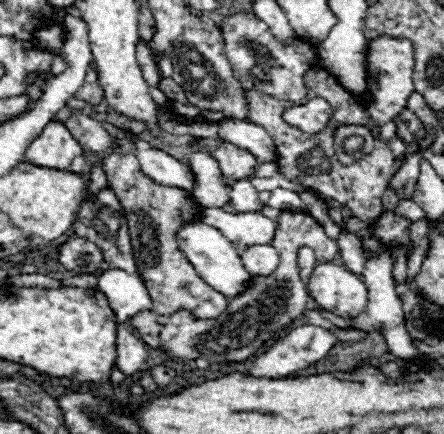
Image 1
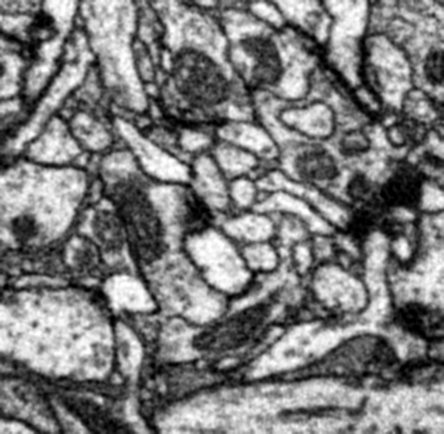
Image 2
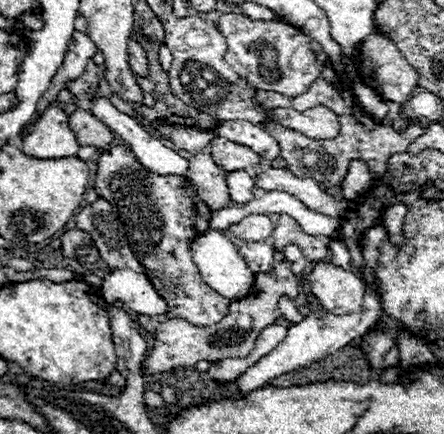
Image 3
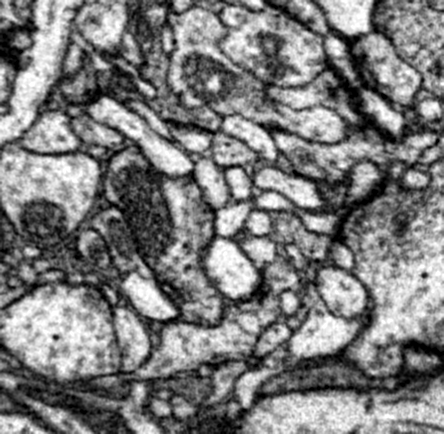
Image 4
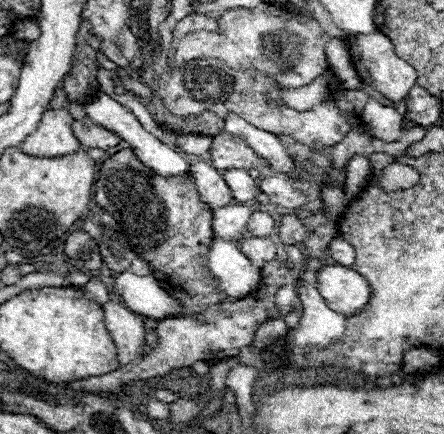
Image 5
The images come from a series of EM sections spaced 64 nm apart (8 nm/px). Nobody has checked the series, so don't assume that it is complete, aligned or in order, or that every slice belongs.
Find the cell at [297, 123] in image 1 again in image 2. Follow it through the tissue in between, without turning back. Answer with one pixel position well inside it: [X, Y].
[317, 120]

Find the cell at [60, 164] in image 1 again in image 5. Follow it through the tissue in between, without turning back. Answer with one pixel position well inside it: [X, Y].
[53, 138]

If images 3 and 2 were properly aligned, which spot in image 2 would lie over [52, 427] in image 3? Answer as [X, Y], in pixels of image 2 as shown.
[53, 424]

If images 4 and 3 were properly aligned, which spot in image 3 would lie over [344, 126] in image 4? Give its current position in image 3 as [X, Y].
[342, 124]

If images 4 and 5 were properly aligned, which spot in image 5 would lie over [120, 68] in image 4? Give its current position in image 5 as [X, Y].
[121, 68]

